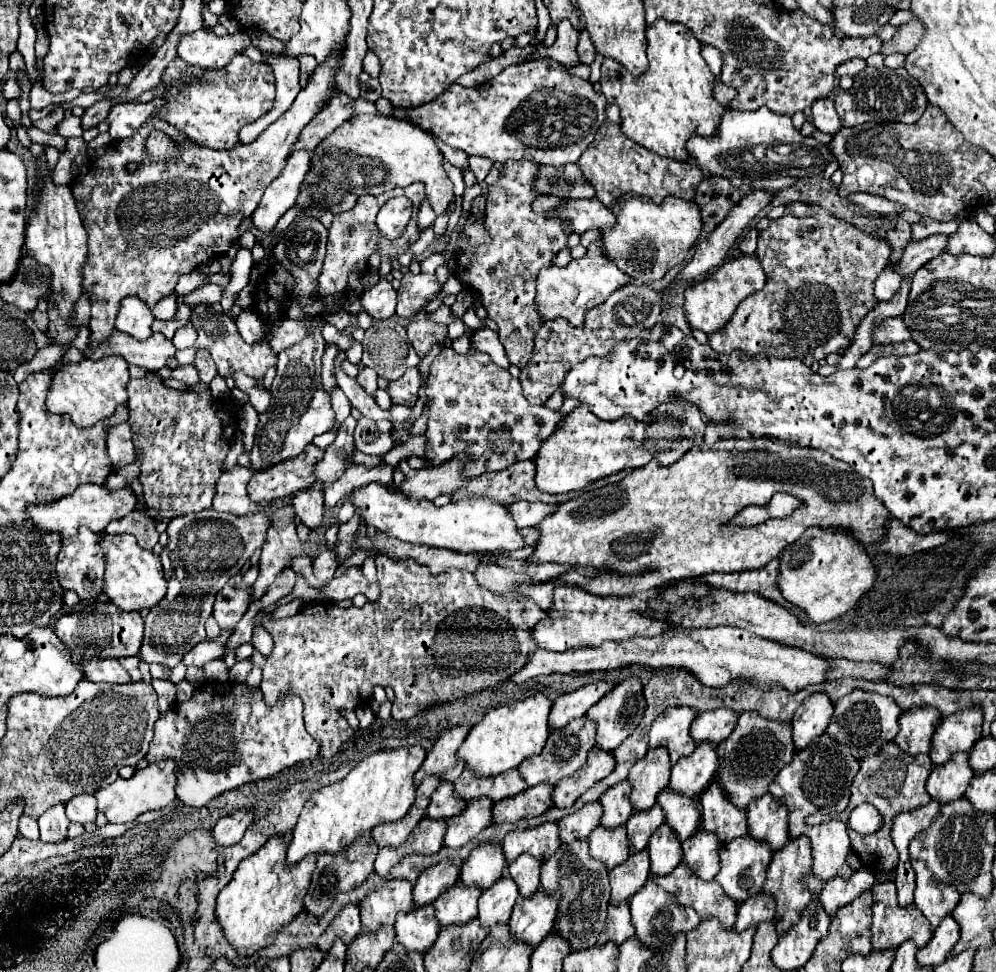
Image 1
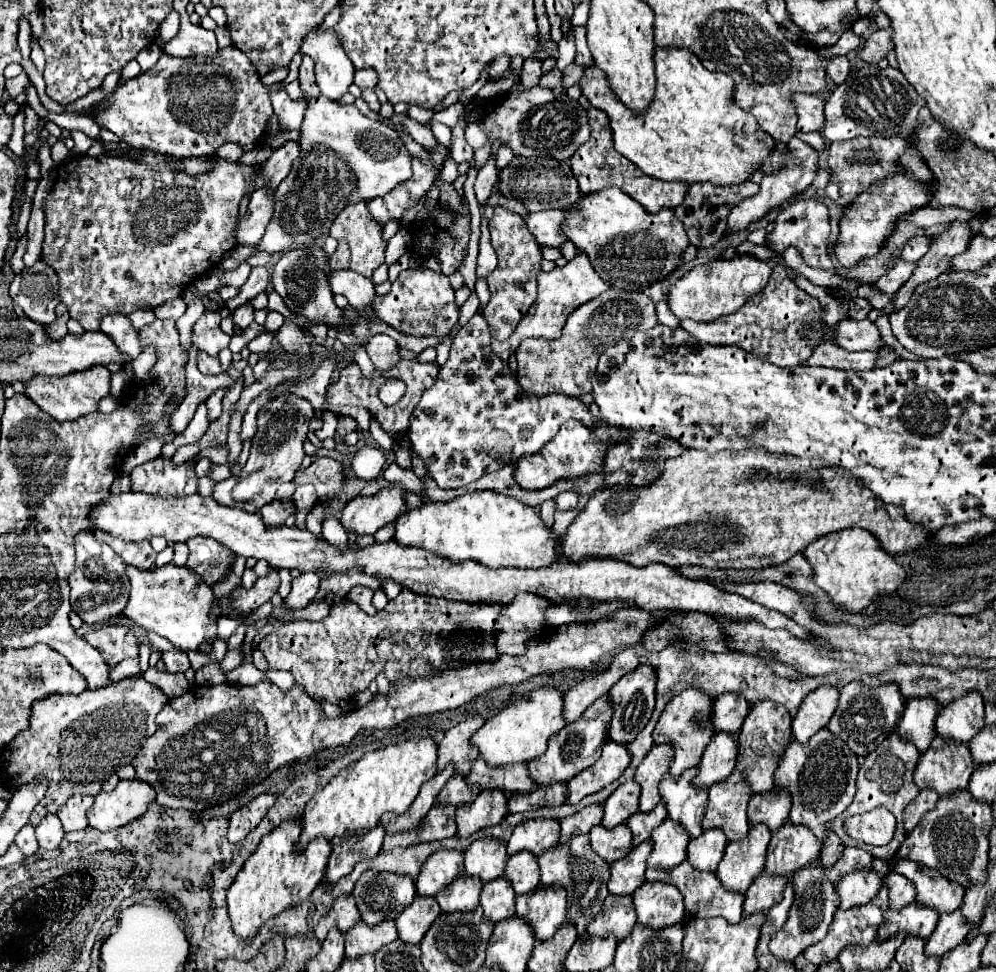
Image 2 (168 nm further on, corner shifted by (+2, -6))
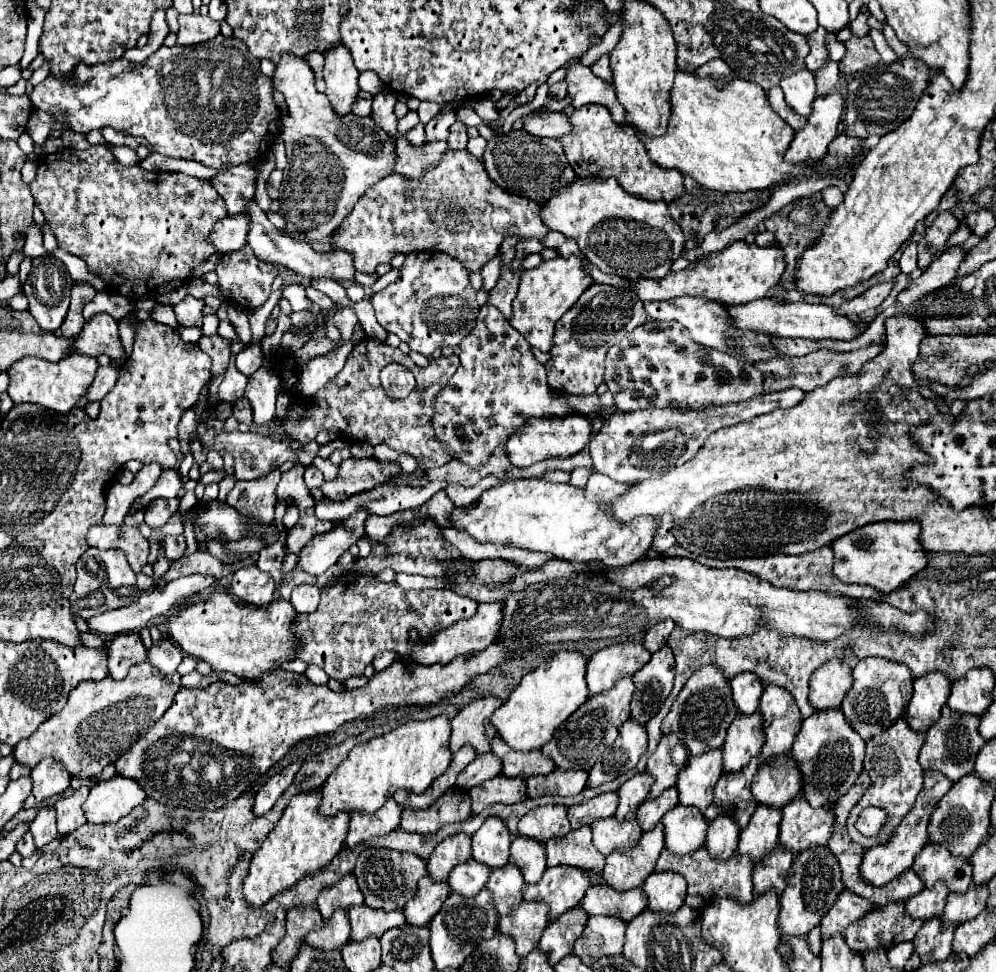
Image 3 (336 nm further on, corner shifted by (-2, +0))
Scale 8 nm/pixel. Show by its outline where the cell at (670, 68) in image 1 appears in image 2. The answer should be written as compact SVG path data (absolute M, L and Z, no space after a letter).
M656 47L654 61L658 77L656 95L642 113L630 111L624 103L618 103L602 69L596 65L584 69L580 79L582 95L592 107L608 115L614 149L646 175L664 181L710 181L720 187L748 181L776 147L776 141L762 131L758 133L758 123L748 111L734 107L734 81L720 71L710 73L704 69L700 59L688 49Z

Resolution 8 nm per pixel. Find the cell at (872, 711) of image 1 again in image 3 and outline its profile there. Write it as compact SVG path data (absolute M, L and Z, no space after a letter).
M880 657L862 659L852 669L854 685L846 699L842 701L840 709L846 717L846 721L852 725L852 729L864 739L870 741L872 737L886 731L896 719L902 717L910 697L912 697L912 673L906 669L906 665L898 665Z

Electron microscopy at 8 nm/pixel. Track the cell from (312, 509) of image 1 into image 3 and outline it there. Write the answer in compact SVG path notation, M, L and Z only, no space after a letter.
M314 465L306 467L306 473L304 473L304 481L306 481L306 487L312 491L312 489L318 489L322 483L324 483L324 477L322 477L322 471Z

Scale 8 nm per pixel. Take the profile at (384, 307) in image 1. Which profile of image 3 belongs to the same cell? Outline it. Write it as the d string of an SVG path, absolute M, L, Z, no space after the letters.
M250 201L244 211L250 213L250 217L254 217L254 221L252 221L252 225L250 225L248 245L252 247L254 255L256 255L260 261L274 263L274 265L284 265L284 267L292 269L294 273L298 273L298 275L302 275L302 277L308 277L308 279L328 277L328 279L334 279L334 281L340 281L340 283L354 279L356 269L354 269L350 257L346 257L346 253L342 253L340 249L332 249L332 251L326 251L326 253L318 253L318 251L314 251L306 241L296 241L296 239L290 239L290 237L282 235L282 233L268 221L266 213L264 213L254 201Z

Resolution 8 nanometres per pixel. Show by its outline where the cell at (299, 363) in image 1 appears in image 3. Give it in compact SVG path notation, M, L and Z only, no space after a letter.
M280 467L272 469L268 475L250 479L250 481L238 481L234 489L228 493L226 503L234 505L236 509L242 509L242 513L254 513L258 521L274 521L274 489L280 481Z

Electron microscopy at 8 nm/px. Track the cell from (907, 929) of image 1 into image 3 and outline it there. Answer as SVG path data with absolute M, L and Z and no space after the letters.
M938 883L938 885L934 885L934 889L924 889L922 893L910 897L904 903L904 911L914 919L930 921L930 919L936 919L942 915L944 905L946 905L946 897L948 897L946 885Z

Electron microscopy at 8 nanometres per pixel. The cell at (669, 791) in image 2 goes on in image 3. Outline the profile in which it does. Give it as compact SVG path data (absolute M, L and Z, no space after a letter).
M712 749L698 757L690 757L688 765L678 773L676 789L680 795L680 805L698 807L702 813L714 801L714 785L722 775L722 753Z

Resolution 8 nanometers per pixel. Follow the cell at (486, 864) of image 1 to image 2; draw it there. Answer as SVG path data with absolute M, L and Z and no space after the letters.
M476 839L470 849L464 851L464 873L470 877L480 877L484 883L504 875L508 861L506 845L500 839Z

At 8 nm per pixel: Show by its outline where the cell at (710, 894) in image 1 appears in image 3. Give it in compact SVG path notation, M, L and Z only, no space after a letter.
M704 847L686 857L674 855L664 849L656 861L658 873L660 871L680 873L688 881L688 895L700 895L706 903L714 903L718 899L728 897L736 903L748 905L754 899L752 897L752 867L754 867L754 863L750 861L750 857L738 857L738 853L732 855L728 861L714 861Z

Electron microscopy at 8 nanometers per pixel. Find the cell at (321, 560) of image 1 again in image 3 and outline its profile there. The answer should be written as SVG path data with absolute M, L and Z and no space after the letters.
M306 583L296 585L292 591L292 597L290 597L290 603L294 605L296 613L316 611L318 601L320 601L320 591L314 585L306 585Z

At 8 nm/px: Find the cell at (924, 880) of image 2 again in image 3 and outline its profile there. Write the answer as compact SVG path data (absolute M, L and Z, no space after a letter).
M926 845L926 847L916 855L912 869L916 871L916 875L924 881L924 885L926 885L928 889L932 889L936 881L944 881L946 887L948 887L952 893L966 893L966 889L968 889L970 883L972 883L972 865L970 865L970 861L952 857L944 845Z

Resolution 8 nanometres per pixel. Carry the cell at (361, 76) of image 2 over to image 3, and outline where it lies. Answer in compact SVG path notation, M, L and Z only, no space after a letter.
M362 71L358 83L360 83L360 89L362 91L368 91L372 95L376 95L376 93L382 91L382 81L376 77L374 71Z

